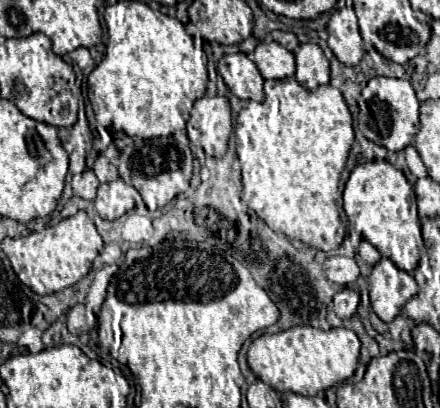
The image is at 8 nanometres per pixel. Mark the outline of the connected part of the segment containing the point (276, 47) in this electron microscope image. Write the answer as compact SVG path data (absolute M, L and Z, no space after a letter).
M274 40L260 42L254 50L252 60L264 78L278 78L280 80L280 78L290 78L296 72L294 54Z

